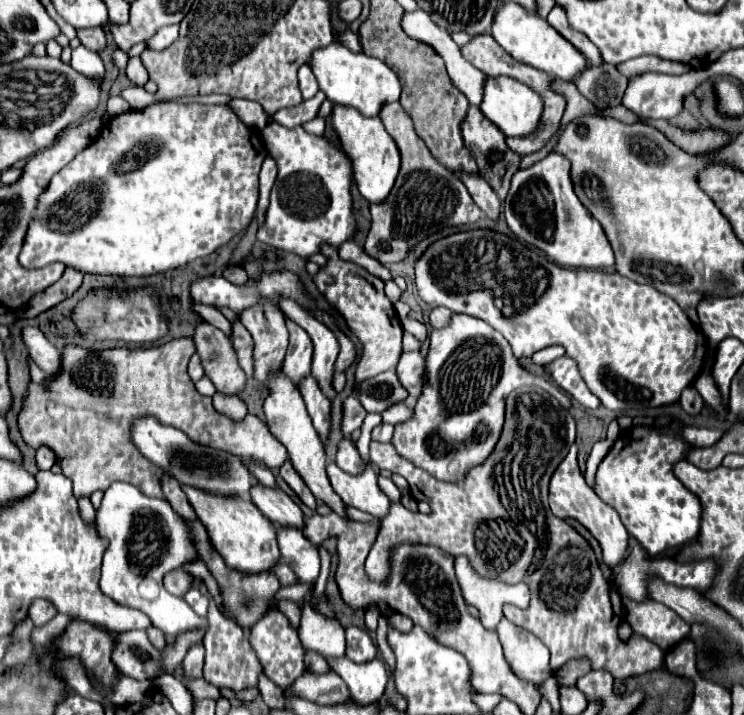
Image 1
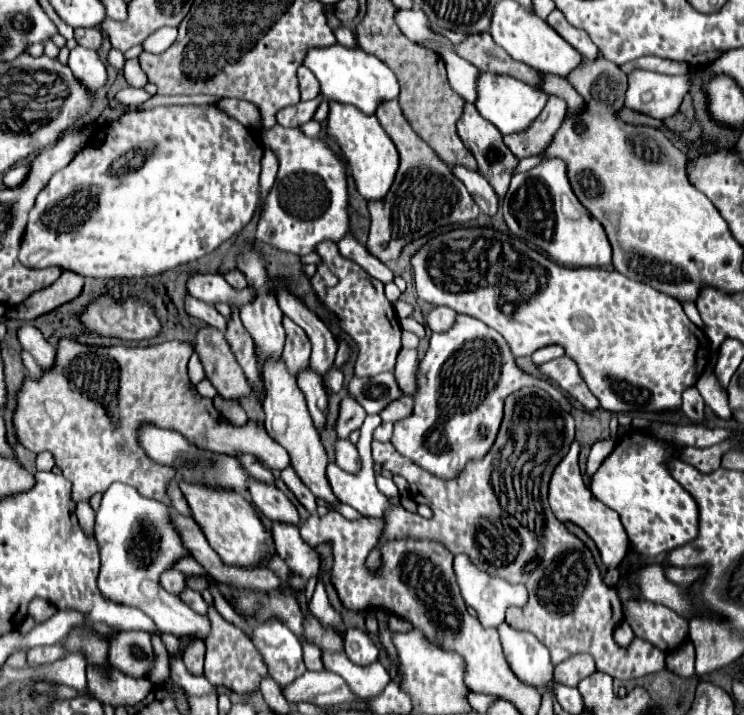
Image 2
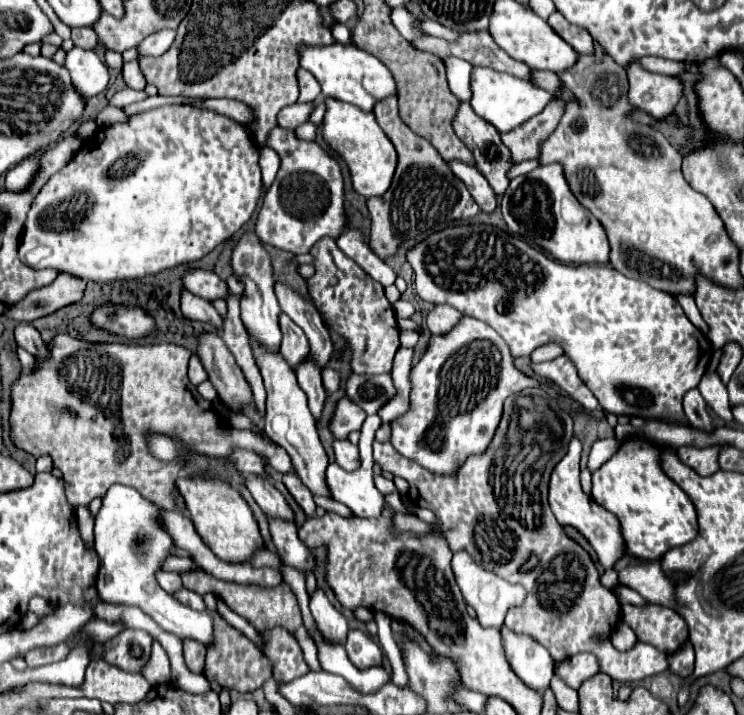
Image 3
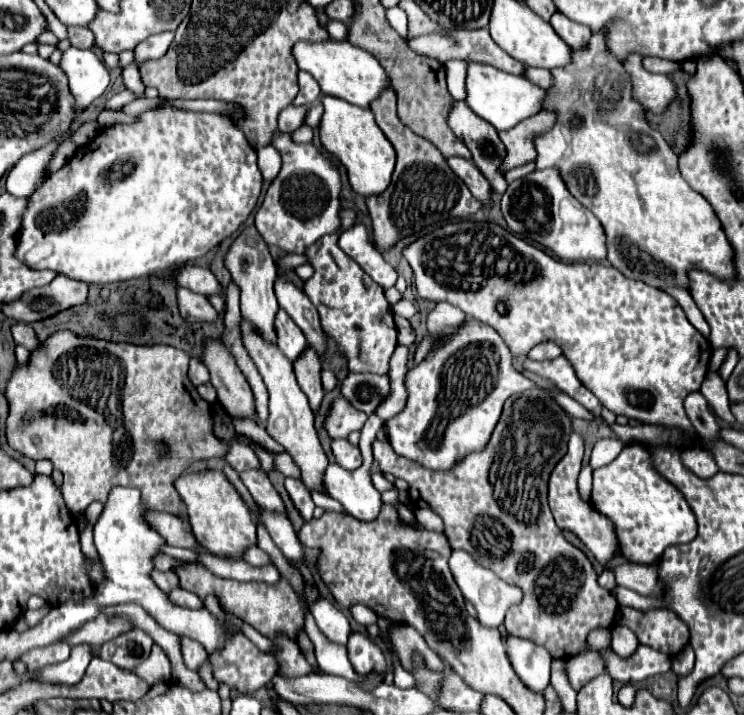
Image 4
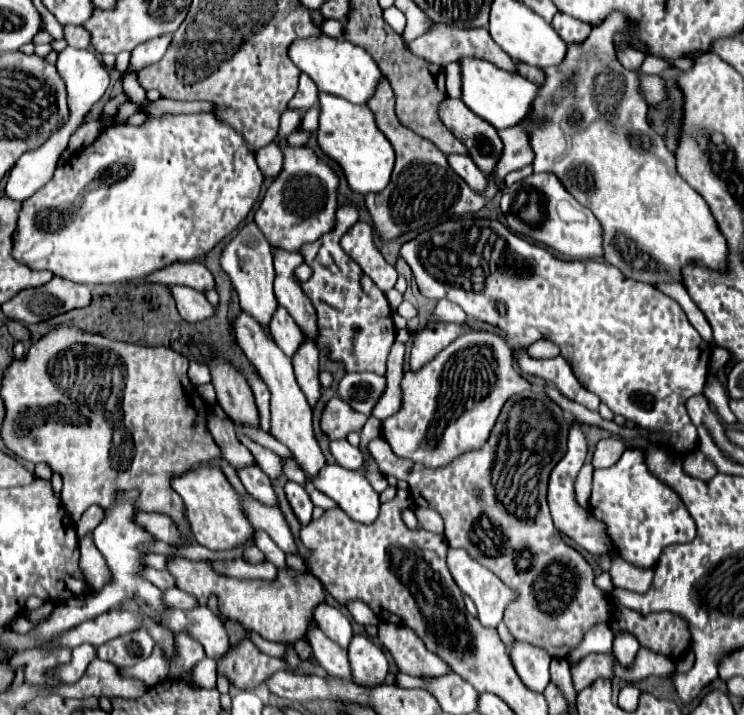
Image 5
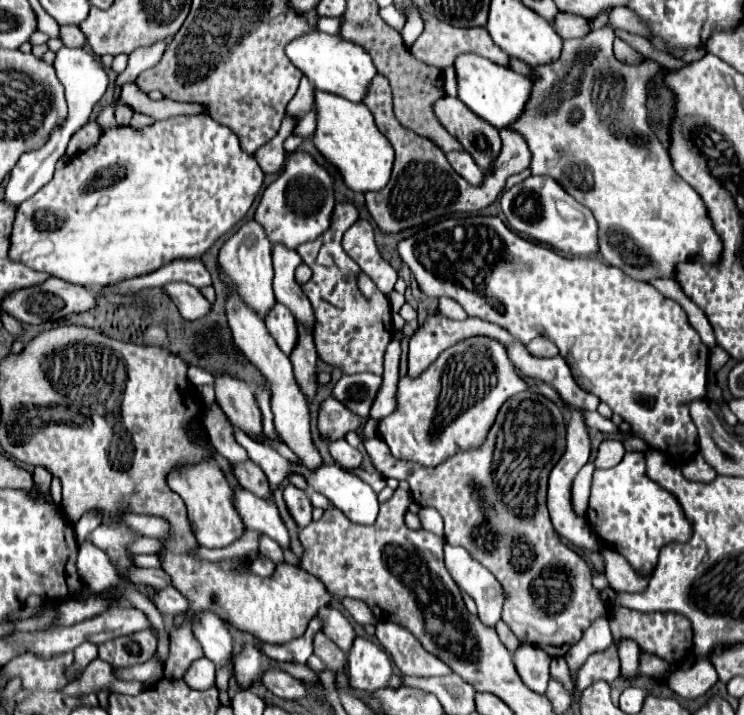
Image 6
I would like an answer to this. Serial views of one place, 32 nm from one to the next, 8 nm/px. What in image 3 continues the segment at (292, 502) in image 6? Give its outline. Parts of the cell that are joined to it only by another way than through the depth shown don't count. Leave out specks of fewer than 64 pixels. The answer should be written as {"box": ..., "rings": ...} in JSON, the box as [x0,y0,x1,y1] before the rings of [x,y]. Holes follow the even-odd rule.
{"box":[284,474,316,518],"rings":[[[288,474],[288,476],[284,476],[284,484],[286,484],[288,492],[292,494],[292,498],[296,500],[296,504],[304,510],[306,518],[312,518],[312,516],[314,516],[314,510],[316,510],[312,492],[300,482],[300,478],[298,478],[296,474]]]}

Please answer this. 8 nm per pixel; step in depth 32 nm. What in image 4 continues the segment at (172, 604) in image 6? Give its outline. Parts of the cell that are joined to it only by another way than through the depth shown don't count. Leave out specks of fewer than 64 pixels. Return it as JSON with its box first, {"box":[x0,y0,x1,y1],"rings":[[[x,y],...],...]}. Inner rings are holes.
{"box":[168,588,204,608],"rings":[[[174,588],[168,592],[168,598],[172,604],[176,606],[182,606],[182,608],[202,608],[204,604],[200,602],[200,598],[188,590],[182,590],[182,588]]]}

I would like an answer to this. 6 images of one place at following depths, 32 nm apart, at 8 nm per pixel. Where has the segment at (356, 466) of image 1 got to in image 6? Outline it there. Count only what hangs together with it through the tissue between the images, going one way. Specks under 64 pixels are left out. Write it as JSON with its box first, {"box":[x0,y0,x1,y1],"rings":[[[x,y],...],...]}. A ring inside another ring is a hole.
{"box":[330,440,362,468],"rings":[[[346,440],[330,442],[330,456],[342,468],[358,468],[360,462],[362,462],[362,454],[356,448],[352,448]]]}

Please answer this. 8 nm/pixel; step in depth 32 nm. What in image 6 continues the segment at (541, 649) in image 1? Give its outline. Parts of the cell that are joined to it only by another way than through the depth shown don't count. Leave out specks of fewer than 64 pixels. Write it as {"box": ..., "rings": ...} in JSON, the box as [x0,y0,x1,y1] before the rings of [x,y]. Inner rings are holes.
{"box":[514,644,552,694],"rings":[[[522,644],[514,654],[514,664],[522,682],[538,694],[546,694],[546,674],[550,674],[550,660],[552,658],[544,650],[530,644]]]}

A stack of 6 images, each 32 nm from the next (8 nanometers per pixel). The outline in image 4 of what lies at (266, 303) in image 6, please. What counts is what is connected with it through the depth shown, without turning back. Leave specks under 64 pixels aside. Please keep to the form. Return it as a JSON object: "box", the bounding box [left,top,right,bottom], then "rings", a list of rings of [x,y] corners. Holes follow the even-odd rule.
{"box":[224,226,280,342],"rings":[[[248,226],[238,234],[238,238],[232,242],[232,246],[228,248],[228,252],[224,256],[224,266],[232,274],[232,282],[240,288],[242,316],[258,328],[258,332],[262,334],[264,340],[276,342],[276,332],[272,328],[272,320],[280,308],[276,302],[276,296],[274,296],[274,288],[272,288],[274,280],[276,280],[276,266],[270,256],[268,244],[256,232],[256,226]]]}

